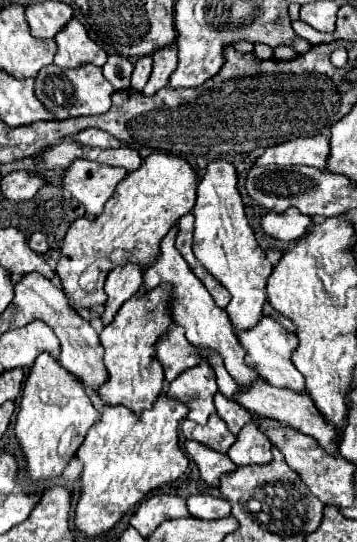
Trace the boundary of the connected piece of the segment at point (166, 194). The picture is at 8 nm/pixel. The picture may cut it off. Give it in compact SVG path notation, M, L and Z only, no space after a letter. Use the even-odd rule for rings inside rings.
M164 152L146 156L140 168L128 172L116 186L114 196L106 202L106 208L98 218L78 218L72 222L62 242L62 258L58 260L58 278L66 296L86 310L90 306L104 306L106 276L116 266L136 260L132 252L138 252L138 266L142 270L152 266L160 256L162 238L184 214L192 212L196 188L198 174L184 158Z

